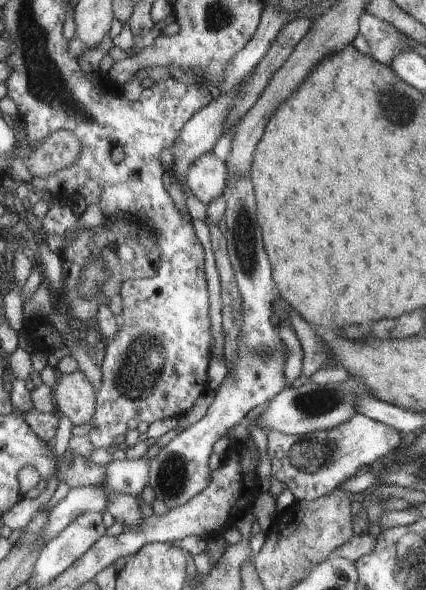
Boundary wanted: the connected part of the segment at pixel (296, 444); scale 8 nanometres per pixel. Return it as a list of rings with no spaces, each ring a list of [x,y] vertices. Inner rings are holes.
[[[361,413],[336,427],[308,435],[289,435],[279,431],[269,431],[267,435],[272,475],[287,485],[297,501],[312,501],[330,495],[341,482],[360,474],[360,466],[365,465],[371,470],[378,468],[385,454],[403,445],[397,429]]]

